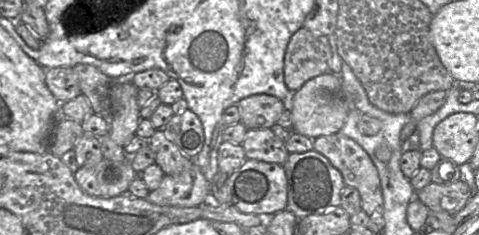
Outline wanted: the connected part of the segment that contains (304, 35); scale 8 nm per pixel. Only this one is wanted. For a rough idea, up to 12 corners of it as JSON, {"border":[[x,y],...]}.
{"border":[[301,27],[284,56],[295,92],[330,69],[328,36]]}

